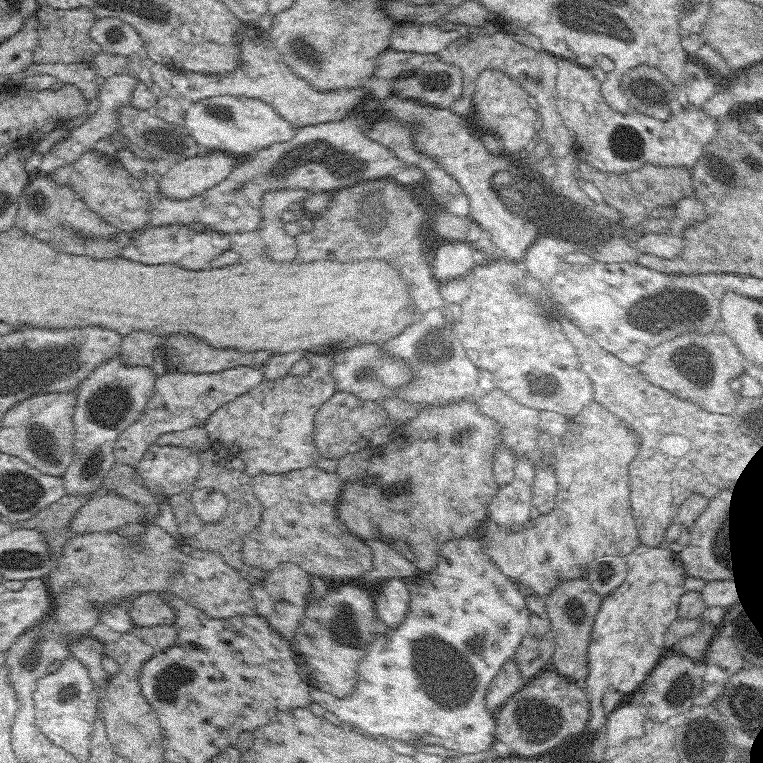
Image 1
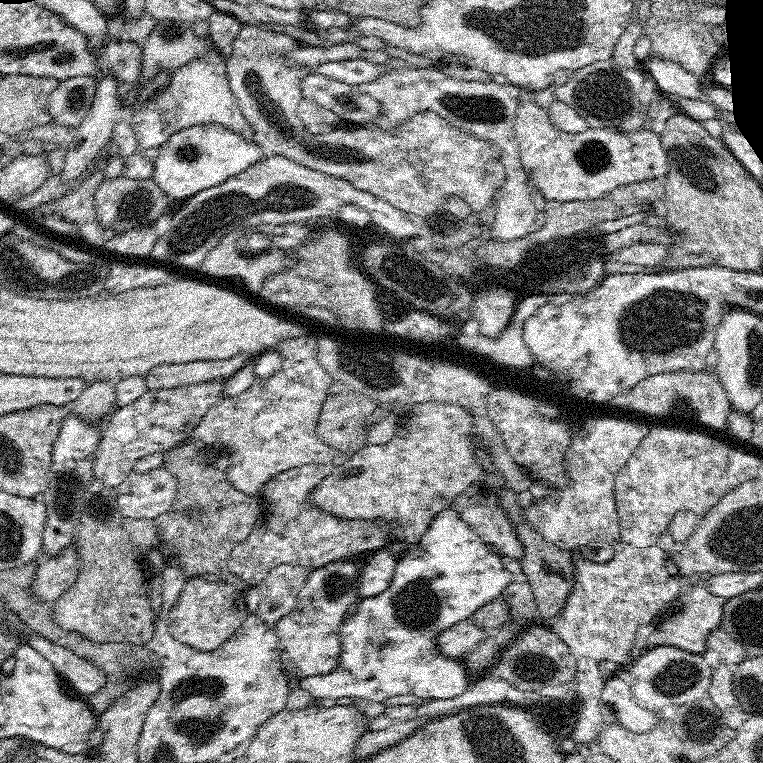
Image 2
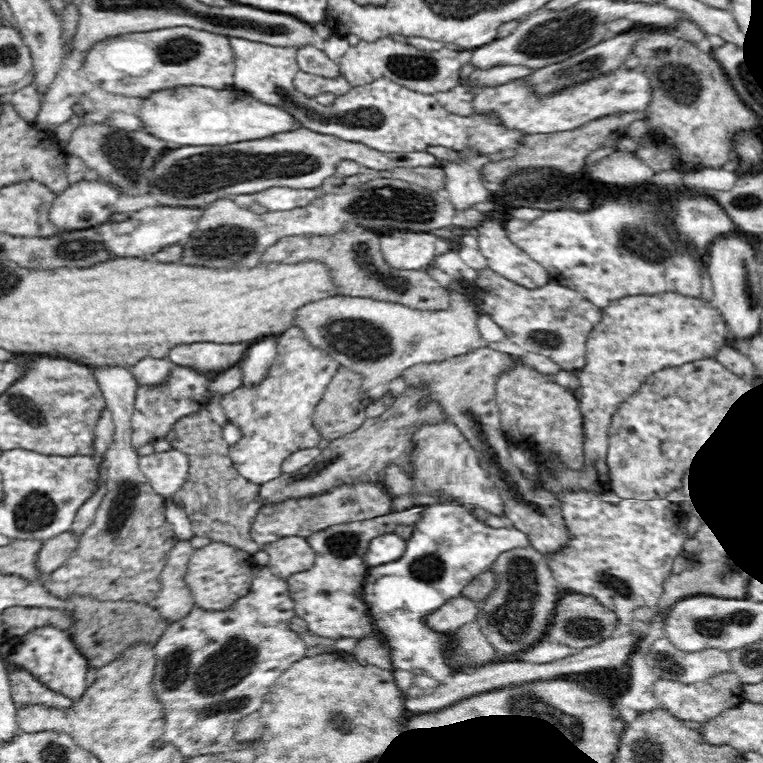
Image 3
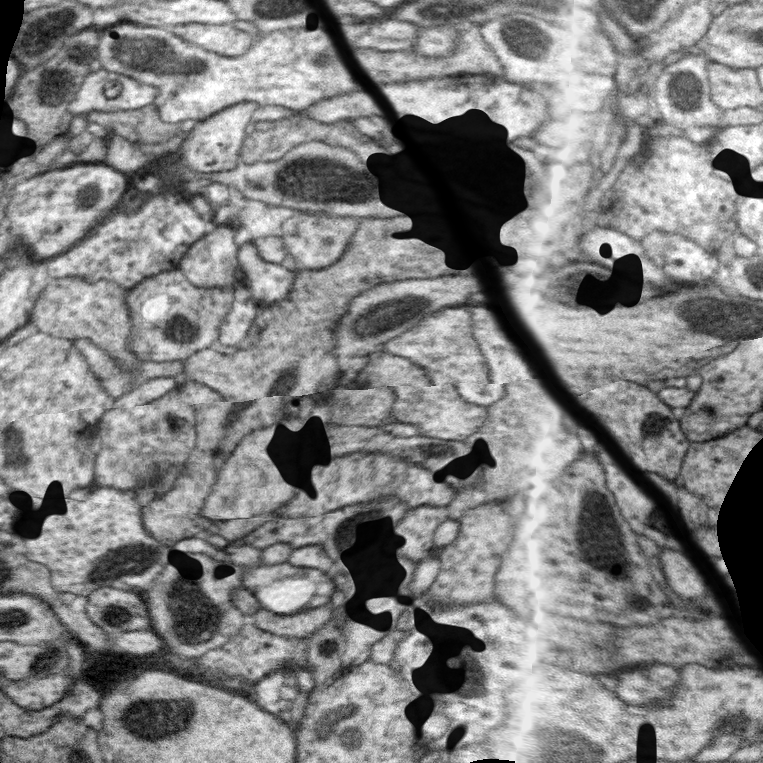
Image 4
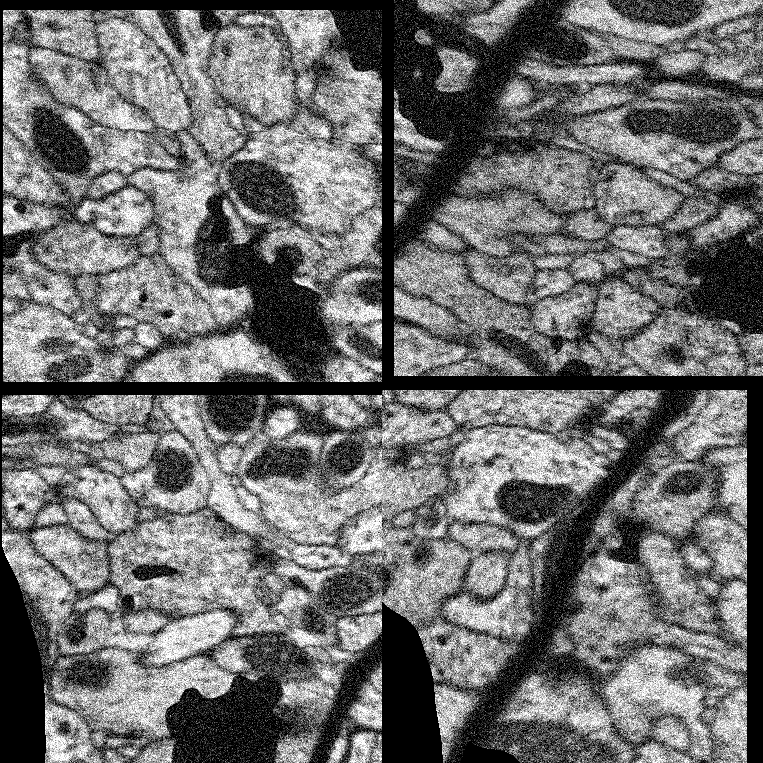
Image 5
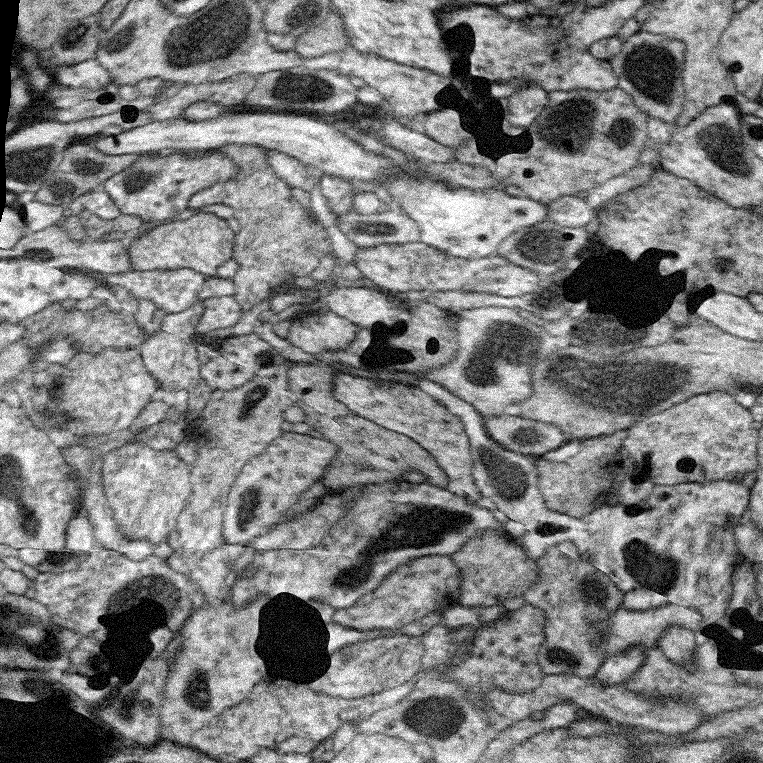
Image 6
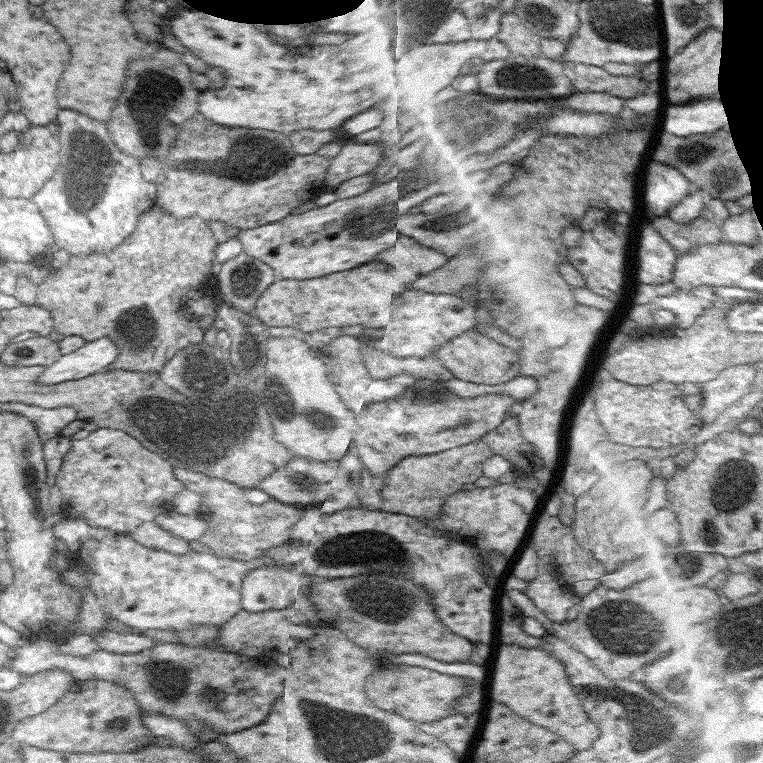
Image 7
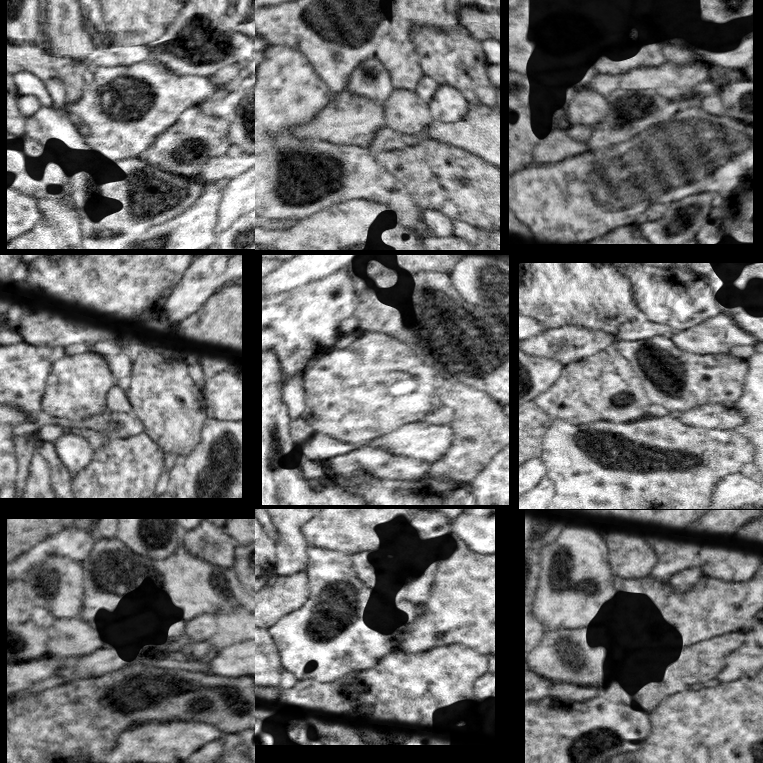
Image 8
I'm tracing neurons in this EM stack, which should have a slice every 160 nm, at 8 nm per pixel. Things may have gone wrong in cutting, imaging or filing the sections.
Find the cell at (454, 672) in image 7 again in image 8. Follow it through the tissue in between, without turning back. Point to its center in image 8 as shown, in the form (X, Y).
(447, 104)

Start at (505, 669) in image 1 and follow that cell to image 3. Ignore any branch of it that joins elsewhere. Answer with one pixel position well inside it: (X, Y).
(462, 611)

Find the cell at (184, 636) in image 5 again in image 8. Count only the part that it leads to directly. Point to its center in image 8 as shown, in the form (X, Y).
(320, 259)

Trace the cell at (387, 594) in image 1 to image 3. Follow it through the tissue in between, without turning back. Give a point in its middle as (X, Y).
(385, 549)

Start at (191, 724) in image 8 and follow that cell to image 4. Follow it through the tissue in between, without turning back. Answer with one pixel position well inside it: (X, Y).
(294, 69)

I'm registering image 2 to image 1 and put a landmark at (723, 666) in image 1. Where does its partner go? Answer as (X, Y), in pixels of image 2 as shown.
(714, 652)

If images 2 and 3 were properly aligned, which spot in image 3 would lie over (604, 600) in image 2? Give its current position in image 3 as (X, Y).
(620, 555)

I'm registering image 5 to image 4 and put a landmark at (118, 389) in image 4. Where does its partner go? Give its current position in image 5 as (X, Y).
(311, 35)

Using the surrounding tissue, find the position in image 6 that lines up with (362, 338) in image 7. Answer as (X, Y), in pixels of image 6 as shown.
(413, 305)

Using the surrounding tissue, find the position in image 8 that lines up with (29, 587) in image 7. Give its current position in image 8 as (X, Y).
(550, 271)

